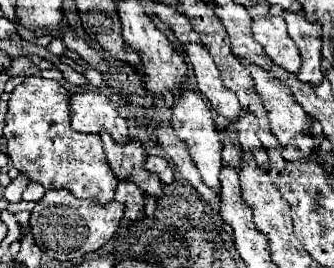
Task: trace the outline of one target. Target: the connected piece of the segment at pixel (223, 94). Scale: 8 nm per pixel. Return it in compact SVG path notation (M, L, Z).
M187 42L183 44L185 56L189 58L193 72L195 72L195 80L197 80L197 88L199 92L209 100L211 108L225 118L239 118L245 114L245 110L239 106L237 96L227 90L219 78L219 70L213 64L207 48L203 44L195 44L195 42Z

